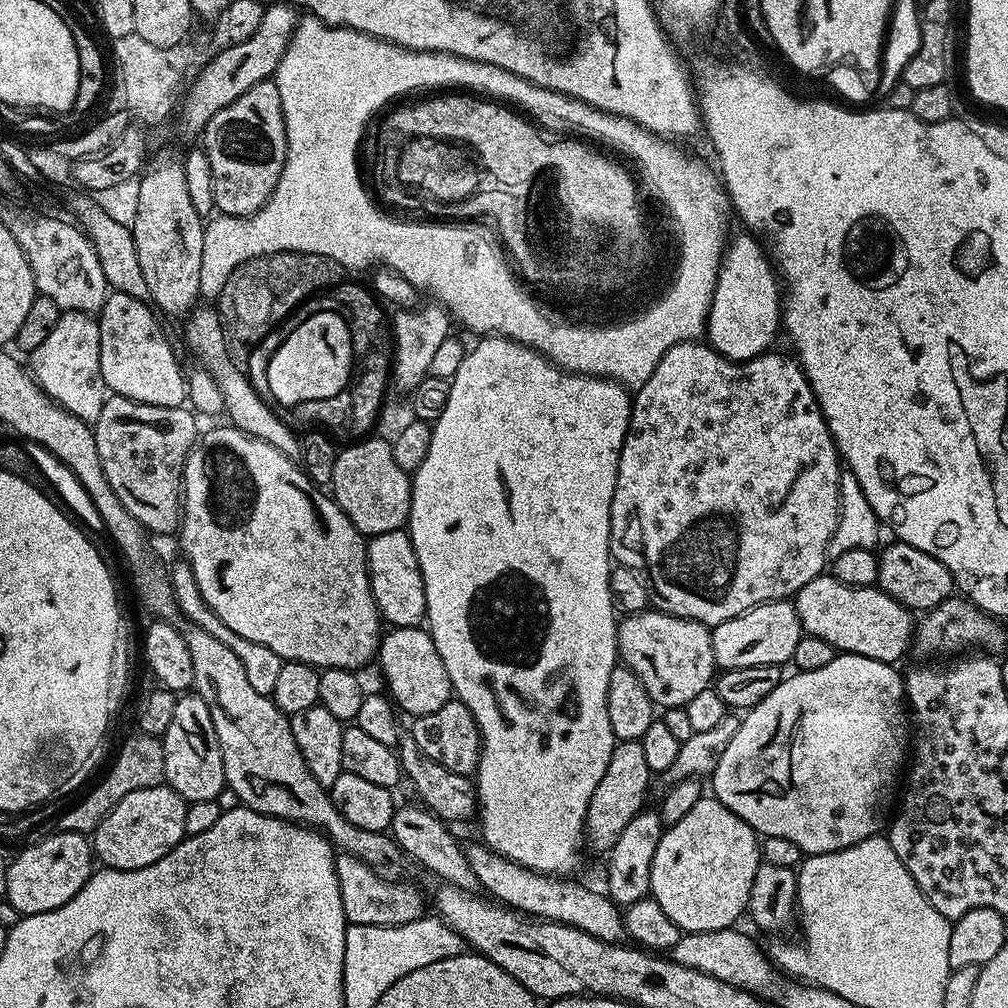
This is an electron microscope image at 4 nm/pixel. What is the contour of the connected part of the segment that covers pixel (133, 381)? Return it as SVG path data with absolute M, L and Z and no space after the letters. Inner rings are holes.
M113 291L106 296L104 306L98 312L104 387L109 393L130 398L135 404L179 408L186 400L186 372L185 369L180 369L180 364L176 361L176 352L172 349L167 334L160 329L155 315L157 316L157 313L145 301L130 298L130 294Z

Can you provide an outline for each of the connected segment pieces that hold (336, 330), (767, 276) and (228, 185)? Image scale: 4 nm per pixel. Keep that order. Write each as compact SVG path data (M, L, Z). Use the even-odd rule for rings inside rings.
M316 311L312 317L302 322L297 330L291 331L290 336L270 358L268 372L270 394L277 405L285 404L288 410L292 410L297 404L334 398L348 385L354 363L354 332L349 321L341 316L336 312Z
M743 235L727 241L706 325L707 343L728 360L761 356L775 345L776 331L782 328L782 292L773 261L760 249L755 235Z
M269 78L250 86L242 98L234 98L234 102L218 110L204 128L202 139L204 153L210 158L210 170L214 174L215 211L225 216L253 216L268 201L270 194L274 194L286 162L286 122L275 79Z

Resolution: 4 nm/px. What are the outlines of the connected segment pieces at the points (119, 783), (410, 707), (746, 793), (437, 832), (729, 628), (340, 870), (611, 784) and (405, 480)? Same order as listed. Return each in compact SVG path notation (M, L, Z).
M137 731L120 748L112 769L100 780L100 785L93 792L88 792L73 808L68 808L60 816L61 832L95 833L96 828L126 798L126 794L134 794L134 790L146 790L150 786L158 786L165 783L164 771L166 770L166 758L164 757L164 741L158 736L147 736L145 732Z
M389 627L380 638L378 664L379 660L380 672L388 683L387 695L401 713L409 712L412 718L434 714L434 710L446 706L446 702L453 699L452 683L446 674L446 665L427 627Z
M836 654L833 660L821 669L810 670L809 672L793 671L793 676L785 675L762 702L747 709L743 713L738 730L734 738L730 738L730 746L726 746L718 766L712 771L710 777L711 795L722 802L738 818L742 818L761 837L773 836L774 838L787 838L795 842L801 853L808 856L818 854L830 854L838 850L846 850L858 842L868 840L871 836L877 835L885 827L884 811L888 808L888 799L896 788L896 779L901 776L906 768L906 757L910 752L910 712L906 707L904 695L904 676L896 673L897 669L886 662L878 662L874 658L862 658L858 654Z
M401 803L397 807L390 835L400 847L401 853L412 860L417 860L428 872L433 872L437 876L437 881L445 884L453 884L467 892L476 892L480 888L478 878L474 878L474 870L470 870L465 849L456 845L456 836L451 832L449 825L440 820L434 813L419 803Z
M786 599L759 604L757 608L751 608L738 618L730 618L726 622L715 625L711 629L711 634L716 667L727 670L767 664L787 665L802 637L802 629L795 603L791 599Z
M340 852L336 857L338 890L342 894L342 910L349 924L362 926L398 926L414 922L425 915L424 896L412 884L399 884L387 875L378 873L366 866L349 852Z
M621 740L610 754L610 766L606 766L606 774L602 774L602 782L594 786L594 794L590 794L590 806L586 810L584 826L586 840L596 852L611 852L614 842L618 842L622 830L626 830L630 818L634 814L645 811L644 799L648 796L648 783L654 780L654 774L646 766L646 754L638 740Z
M361 438L337 451L334 478L330 485L332 499L365 538L386 534L386 530L404 528L412 497L411 475L394 462L391 443L387 439L372 439Z

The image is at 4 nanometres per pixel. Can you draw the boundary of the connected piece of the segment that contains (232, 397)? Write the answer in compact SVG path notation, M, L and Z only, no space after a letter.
M197 306L192 309L186 323L188 323L188 340L192 343L193 354L200 356L199 363L212 375L214 382L218 382L218 390L222 390L223 415L232 419L229 420L231 427L242 430L262 442L270 442L270 446L274 446L274 450L280 450L282 454L293 458L299 457L300 441L297 433L292 433L288 429L287 422L279 420L272 413L273 405L264 401L255 392L254 386L248 380L247 371L239 363L236 365L232 361L232 356L228 353L230 341L225 335L217 309L212 306Z

